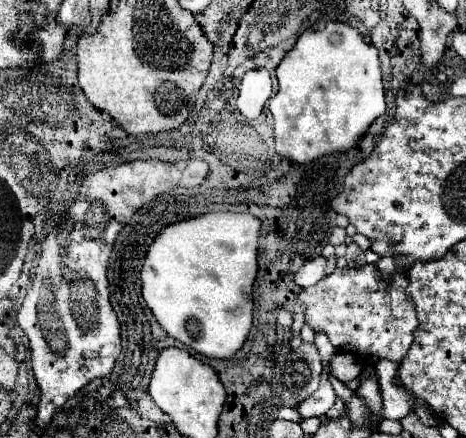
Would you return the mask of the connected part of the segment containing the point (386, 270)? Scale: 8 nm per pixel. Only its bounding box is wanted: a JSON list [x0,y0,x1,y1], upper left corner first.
[375,257,399,277]

